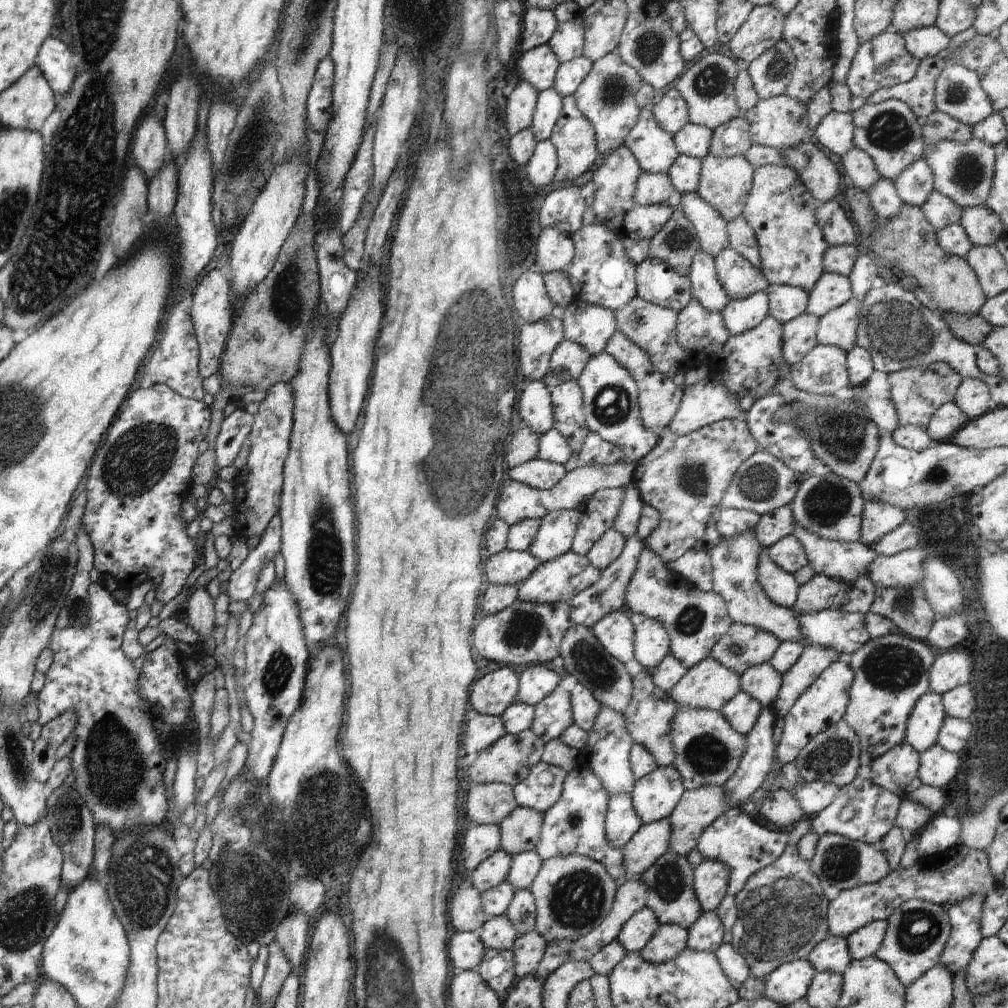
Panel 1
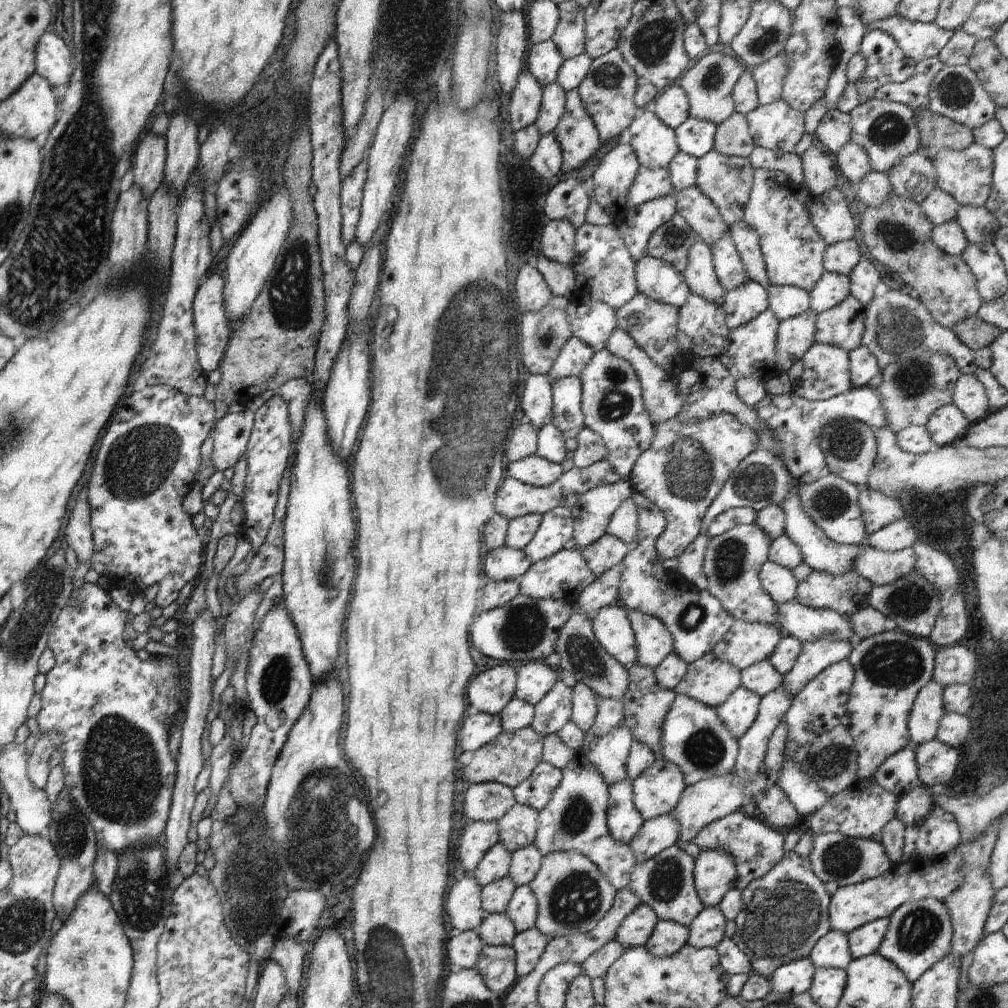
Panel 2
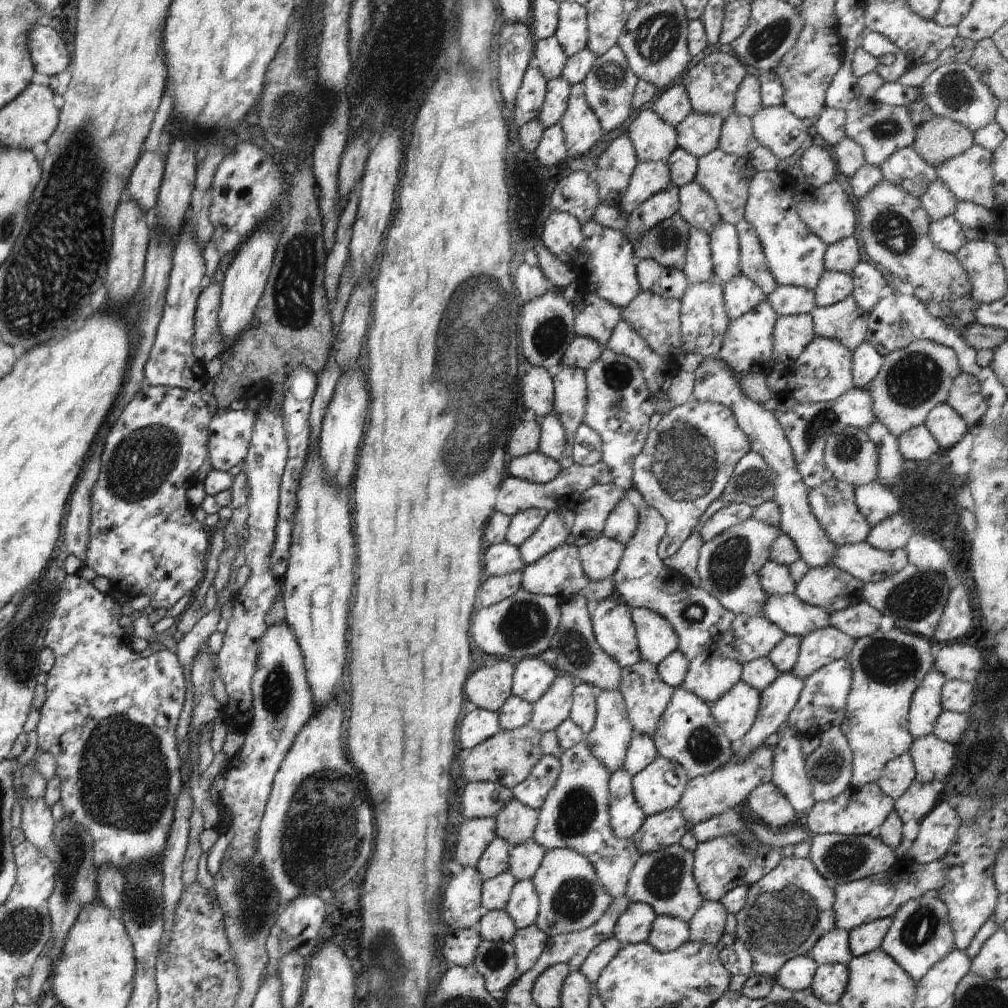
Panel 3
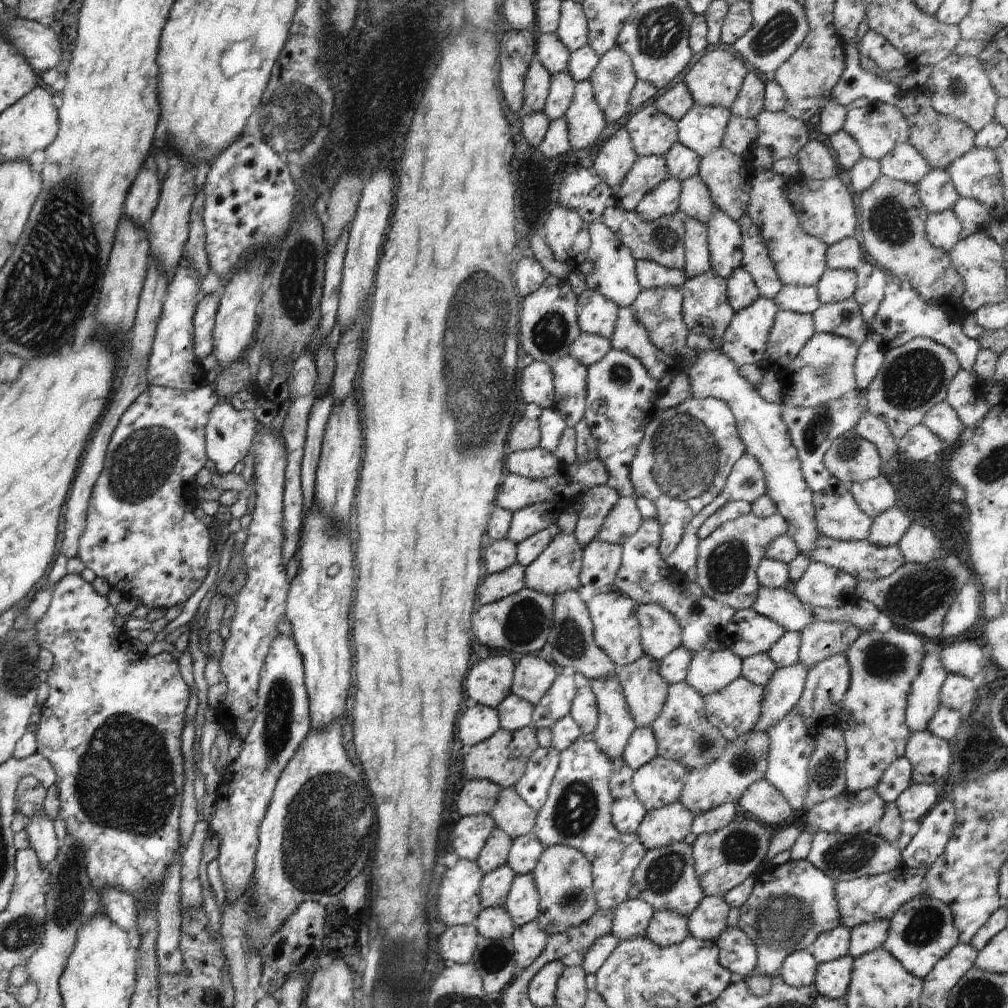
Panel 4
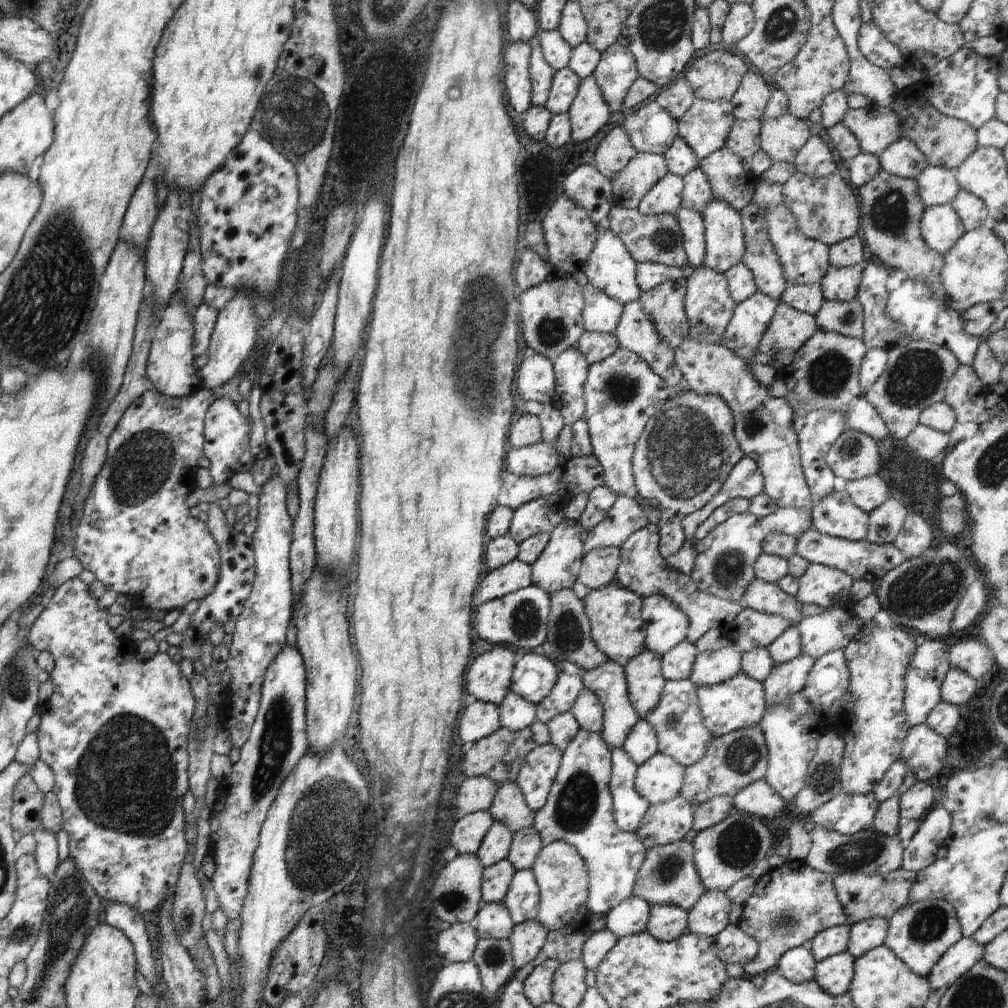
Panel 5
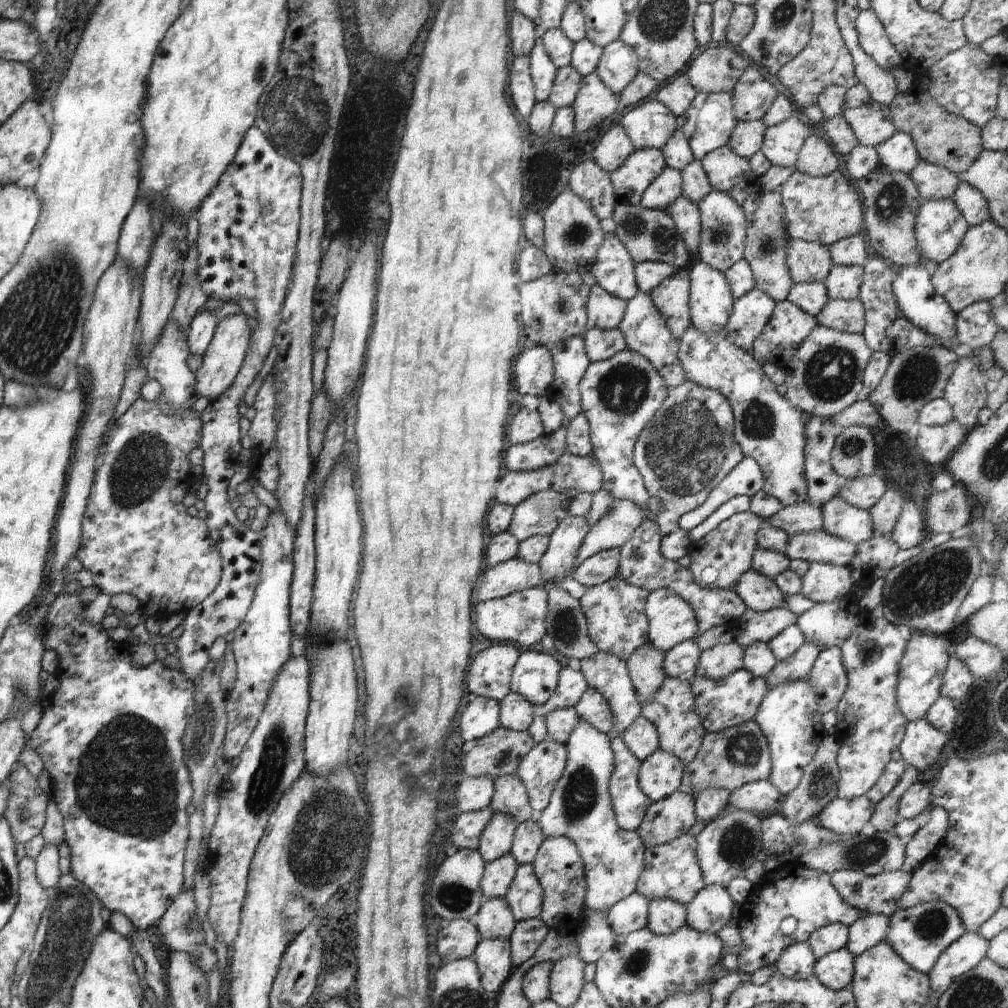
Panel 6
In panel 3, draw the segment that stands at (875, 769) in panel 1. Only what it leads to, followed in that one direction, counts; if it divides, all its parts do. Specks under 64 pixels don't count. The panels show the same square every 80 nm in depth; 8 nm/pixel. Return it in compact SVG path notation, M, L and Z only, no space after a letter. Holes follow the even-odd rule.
M905 752L884 766L882 776L876 783L886 796L896 802L910 788L914 780L913 758L909 752Z

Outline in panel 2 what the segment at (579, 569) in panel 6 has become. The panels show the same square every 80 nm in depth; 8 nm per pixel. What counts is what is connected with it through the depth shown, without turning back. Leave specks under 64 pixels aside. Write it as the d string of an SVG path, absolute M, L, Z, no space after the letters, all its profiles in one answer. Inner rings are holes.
M604 533L595 540L586 550L580 550L588 568L596 575L601 575L605 570L618 564L629 551L629 545L614 535Z

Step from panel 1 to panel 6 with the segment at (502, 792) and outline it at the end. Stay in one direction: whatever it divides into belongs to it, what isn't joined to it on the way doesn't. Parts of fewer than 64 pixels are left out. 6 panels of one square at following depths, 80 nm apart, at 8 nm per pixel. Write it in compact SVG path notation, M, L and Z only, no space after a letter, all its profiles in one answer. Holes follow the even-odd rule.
M482 775L462 780L456 792L458 808L463 812L479 811L491 806L495 782L492 777Z

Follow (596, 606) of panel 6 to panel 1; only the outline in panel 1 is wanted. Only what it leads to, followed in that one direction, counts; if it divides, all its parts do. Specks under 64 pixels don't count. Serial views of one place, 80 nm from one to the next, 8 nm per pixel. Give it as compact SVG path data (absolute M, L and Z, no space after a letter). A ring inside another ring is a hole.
M618 611L605 615L592 628L598 642L620 662L626 664L635 658L635 634L628 611Z

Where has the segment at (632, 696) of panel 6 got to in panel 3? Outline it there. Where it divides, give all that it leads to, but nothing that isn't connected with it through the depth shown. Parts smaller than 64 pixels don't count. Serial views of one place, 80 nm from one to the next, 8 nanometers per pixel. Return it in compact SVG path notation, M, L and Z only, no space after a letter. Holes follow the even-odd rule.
M592 687L596 699L597 713L595 728L585 735L590 752L612 773L623 768L626 753L633 738L634 730L630 724L624 697L620 691L603 691Z

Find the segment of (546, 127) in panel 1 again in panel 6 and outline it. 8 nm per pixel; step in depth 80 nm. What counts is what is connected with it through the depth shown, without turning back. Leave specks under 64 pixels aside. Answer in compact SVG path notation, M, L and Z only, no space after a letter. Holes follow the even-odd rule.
M572 65L559 68L556 71L554 86L547 98L548 102L552 103L557 110L562 107L571 107L578 94L582 77Z

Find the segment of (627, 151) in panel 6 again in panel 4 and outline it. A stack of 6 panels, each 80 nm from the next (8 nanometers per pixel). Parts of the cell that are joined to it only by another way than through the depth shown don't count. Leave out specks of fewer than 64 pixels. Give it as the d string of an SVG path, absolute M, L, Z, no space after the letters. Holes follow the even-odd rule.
M623 127L601 146L592 170L610 187L612 200L622 186L631 166L639 156L634 150L632 139Z

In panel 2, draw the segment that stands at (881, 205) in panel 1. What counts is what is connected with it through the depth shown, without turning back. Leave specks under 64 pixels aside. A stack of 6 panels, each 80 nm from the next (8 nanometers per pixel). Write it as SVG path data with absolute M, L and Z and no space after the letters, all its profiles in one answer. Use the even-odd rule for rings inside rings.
M870 171L864 179L856 184L856 193L860 204L864 207L883 205L891 196L891 182L886 173Z

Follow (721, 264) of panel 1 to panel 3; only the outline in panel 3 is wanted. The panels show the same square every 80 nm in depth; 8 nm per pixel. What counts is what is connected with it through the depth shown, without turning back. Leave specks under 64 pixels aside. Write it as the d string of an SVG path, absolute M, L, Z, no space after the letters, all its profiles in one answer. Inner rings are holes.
M721 220L709 236L712 266L716 279L726 284L741 274L739 238L735 225Z

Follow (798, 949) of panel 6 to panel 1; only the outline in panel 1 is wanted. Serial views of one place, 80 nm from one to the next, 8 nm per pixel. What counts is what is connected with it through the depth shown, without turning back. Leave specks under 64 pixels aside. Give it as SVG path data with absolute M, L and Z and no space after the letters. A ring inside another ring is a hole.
M796 959L775 968L764 980L764 997L779 1005L805 998L817 970L808 959Z

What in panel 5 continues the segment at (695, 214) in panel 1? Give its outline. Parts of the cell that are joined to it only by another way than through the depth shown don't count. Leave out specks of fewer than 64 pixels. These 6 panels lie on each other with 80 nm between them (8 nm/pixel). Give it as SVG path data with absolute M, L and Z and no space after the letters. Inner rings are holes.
M700 167L683 176L682 207L702 214L712 198L710 183Z

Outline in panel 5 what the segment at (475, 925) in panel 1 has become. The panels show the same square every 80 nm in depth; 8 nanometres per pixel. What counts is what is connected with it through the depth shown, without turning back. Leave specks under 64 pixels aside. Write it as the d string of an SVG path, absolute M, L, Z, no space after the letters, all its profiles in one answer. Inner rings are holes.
M456 855L448 862L436 878L432 888L432 910L434 914L448 924L470 923L482 907L481 884L483 870L480 859L476 855Z

